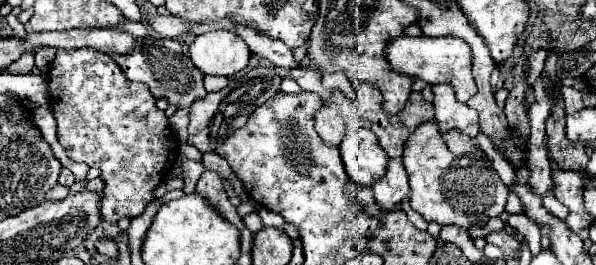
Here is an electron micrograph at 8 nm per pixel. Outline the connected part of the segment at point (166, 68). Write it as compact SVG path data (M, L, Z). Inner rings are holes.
M153 36L139 38L139 50L135 50L135 54L129 54L127 58L119 58L119 54L111 54L111 58L119 62L119 66L123 68L125 76L131 82L143 82L145 86L149 86L155 98L165 98L177 110L189 108L193 102L207 96L207 90L203 88L205 74L191 62L189 56L183 54L181 44L175 40L153 38Z

